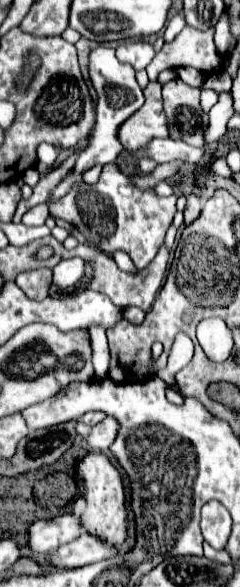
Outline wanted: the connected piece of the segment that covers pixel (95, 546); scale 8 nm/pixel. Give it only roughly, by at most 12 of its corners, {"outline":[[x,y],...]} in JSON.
{"outline":[[82,535],[48,555],[56,569],[84,567],[118,555],[100,537]]}

